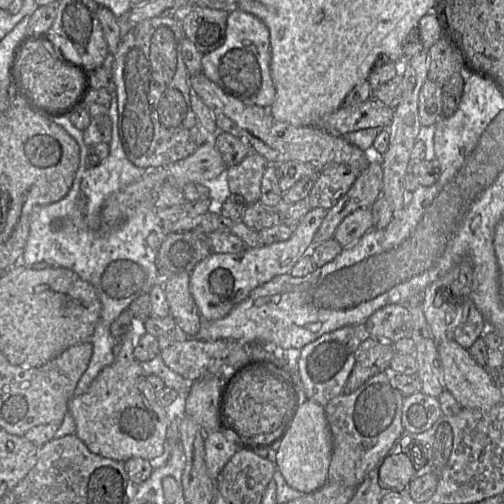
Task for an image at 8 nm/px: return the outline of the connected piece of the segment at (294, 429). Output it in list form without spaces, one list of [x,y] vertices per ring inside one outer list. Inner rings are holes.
[[[308,398],[300,400],[287,424],[284,435],[276,445],[278,448],[274,462],[290,487],[307,494],[318,490],[328,481],[333,452],[333,435],[325,406]]]

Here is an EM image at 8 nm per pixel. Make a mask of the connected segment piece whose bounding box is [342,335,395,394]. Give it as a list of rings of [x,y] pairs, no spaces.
[[[370,335],[356,351],[356,362],[343,392],[351,394],[368,379],[385,371],[395,354],[394,342],[384,341]]]

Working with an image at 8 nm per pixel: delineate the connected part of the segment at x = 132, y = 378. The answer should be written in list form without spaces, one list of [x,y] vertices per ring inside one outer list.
[[[126,342],[120,345],[121,350],[114,362],[100,371],[85,393],[71,398],[68,412],[75,421],[75,435],[91,452],[120,462],[132,457],[152,460],[161,456],[165,450],[167,412],[158,402],[157,391],[147,380],[147,374],[150,373],[141,368],[140,362],[133,355],[134,344]]]

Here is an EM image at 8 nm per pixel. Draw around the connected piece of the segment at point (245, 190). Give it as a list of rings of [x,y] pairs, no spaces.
[[[250,152],[239,164],[225,171],[230,193],[242,196],[247,207],[259,202],[261,180],[267,165],[261,155]]]

